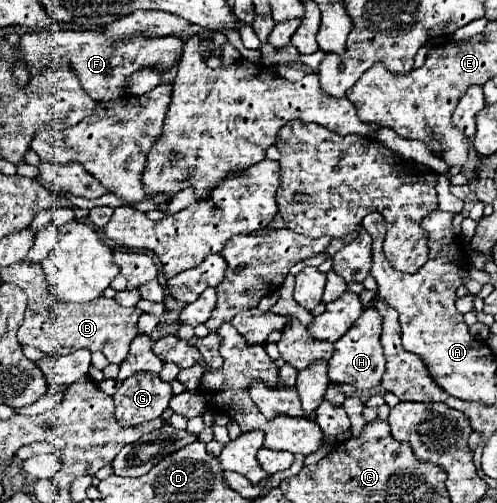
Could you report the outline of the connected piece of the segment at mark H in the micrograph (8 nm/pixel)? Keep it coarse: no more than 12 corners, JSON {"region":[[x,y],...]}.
{"region":[[373,303],[335,343],[331,383],[371,389],[385,355]]}

